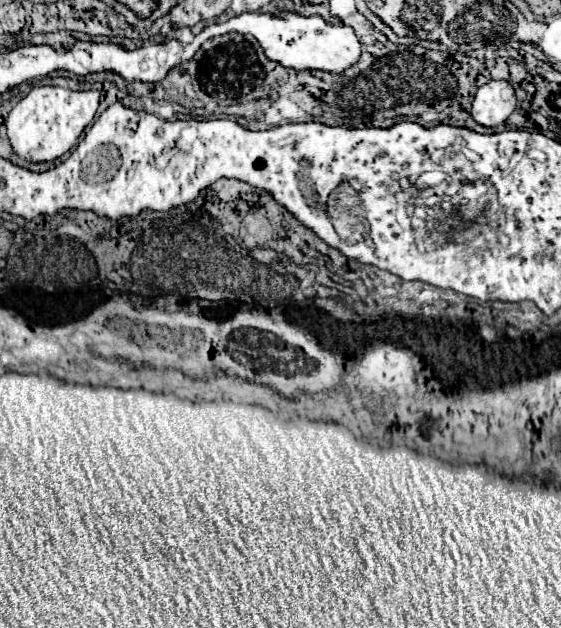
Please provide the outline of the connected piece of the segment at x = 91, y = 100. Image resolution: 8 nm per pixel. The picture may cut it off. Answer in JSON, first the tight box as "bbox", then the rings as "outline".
{"bbox":[13,87,99,163],"outline":[[[33,87],[13,109],[13,153],[31,163],[55,161],[77,145],[99,107],[99,91],[67,91],[63,87]]]}

